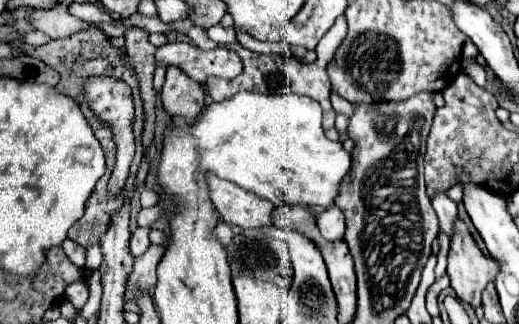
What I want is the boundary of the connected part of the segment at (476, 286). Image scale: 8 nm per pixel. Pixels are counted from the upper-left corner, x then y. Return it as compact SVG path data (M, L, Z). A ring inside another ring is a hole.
M463 220L455 224L455 236L451 240L447 276L451 278L451 288L459 300L471 304L473 308L481 306L481 294L489 282L495 282L499 266L495 260L487 258L473 236L469 234Z

